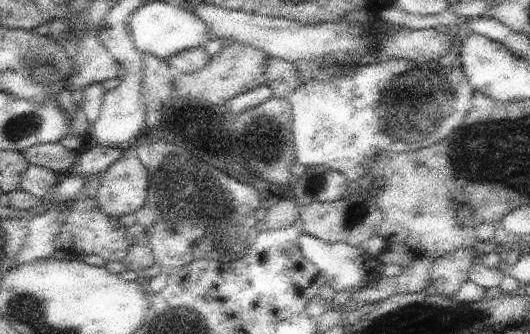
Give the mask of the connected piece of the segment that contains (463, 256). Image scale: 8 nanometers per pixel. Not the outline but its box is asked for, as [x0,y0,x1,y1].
[431,248,479,298]

